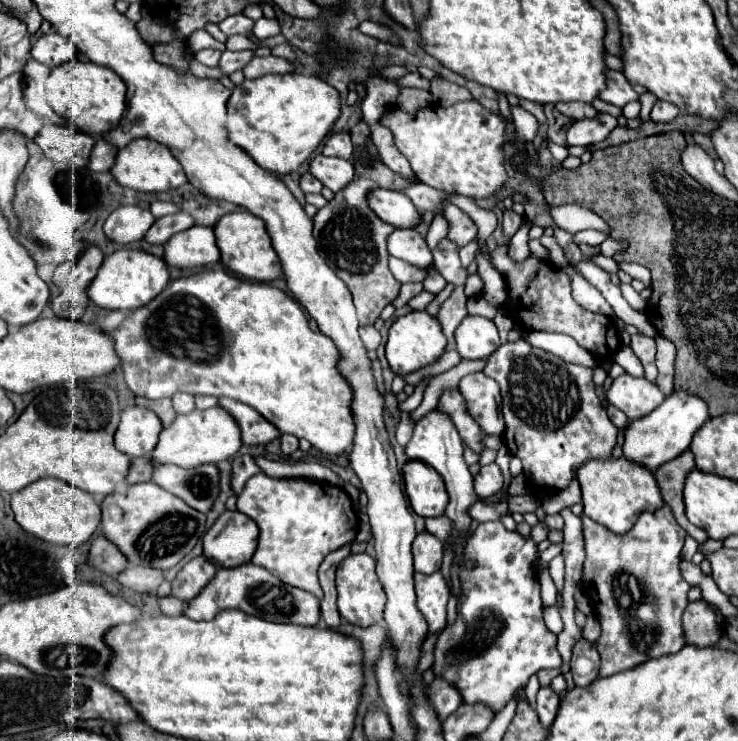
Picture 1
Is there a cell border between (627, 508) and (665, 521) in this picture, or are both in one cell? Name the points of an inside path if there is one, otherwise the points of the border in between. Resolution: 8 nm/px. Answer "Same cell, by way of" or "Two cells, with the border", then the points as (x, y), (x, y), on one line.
Two cells, with the border (583, 515), (607, 527), (608, 531), (613, 531), (615, 534), (626, 534), (631, 531), (631, 528), (633, 528), (643, 512), (655, 511), (664, 503)

